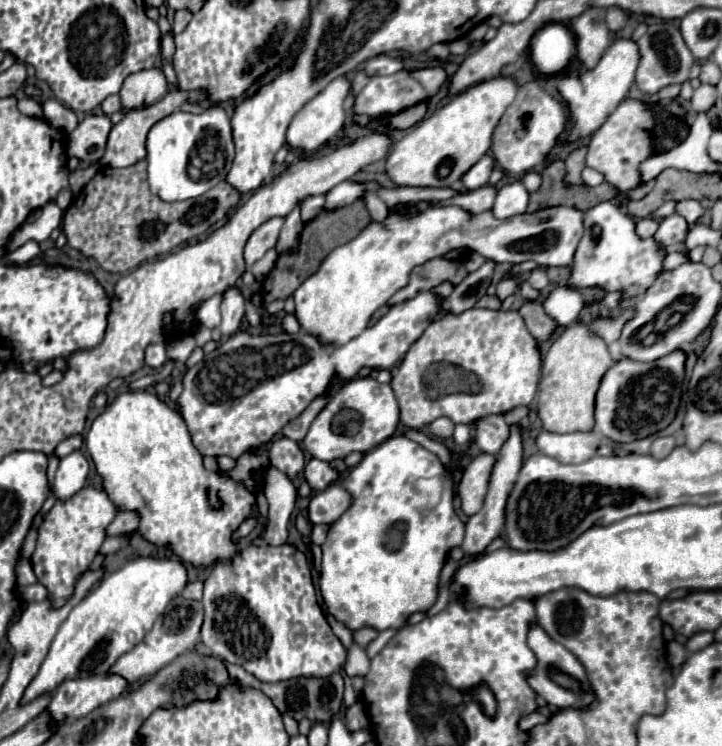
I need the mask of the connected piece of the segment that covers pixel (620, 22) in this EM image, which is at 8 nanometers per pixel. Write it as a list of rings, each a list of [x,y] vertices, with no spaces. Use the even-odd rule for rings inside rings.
[[[612,6],[612,8],[606,8],[606,24],[608,24],[608,28],[612,30],[612,32],[616,32],[616,30],[620,30],[624,24],[626,24],[626,14],[624,14],[624,10],[622,8],[616,8],[616,6]]]

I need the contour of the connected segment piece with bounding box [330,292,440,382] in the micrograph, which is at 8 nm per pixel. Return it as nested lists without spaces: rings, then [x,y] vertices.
[[[420,292],[414,300],[406,300],[402,304],[394,304],[386,316],[382,316],[374,326],[368,326],[358,338],[352,338],[348,344],[338,346],[330,352],[336,364],[336,376],[346,382],[354,378],[360,368],[386,368],[390,370],[394,364],[398,364],[404,356],[406,350],[424,334],[426,326],[438,318],[440,312],[440,302],[432,292]]]

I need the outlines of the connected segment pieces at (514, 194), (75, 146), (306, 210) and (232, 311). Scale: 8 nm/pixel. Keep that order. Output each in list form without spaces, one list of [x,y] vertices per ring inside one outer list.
[[[516,180],[516,182],[508,182],[502,188],[498,188],[492,214],[504,220],[516,214],[524,214],[526,206],[528,206],[528,190],[522,186],[520,180]]]
[[[86,116],[78,128],[68,136],[66,156],[76,156],[84,162],[98,162],[104,154],[106,138],[112,128],[108,116]]]
[[[308,196],[302,204],[300,204],[300,210],[302,210],[302,222],[310,222],[312,218],[318,216],[318,212],[324,208],[324,196]]]
[[[236,286],[224,292],[222,306],[220,306],[222,308],[222,322],[220,322],[222,336],[232,336],[238,330],[240,320],[244,316],[244,302],[246,300]]]

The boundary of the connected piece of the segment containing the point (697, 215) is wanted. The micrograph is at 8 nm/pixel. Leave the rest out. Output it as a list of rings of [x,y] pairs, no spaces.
[[[682,200],[682,202],[678,202],[678,214],[682,214],[688,220],[690,226],[700,222],[704,212],[706,210],[704,210],[704,206],[698,200]]]

